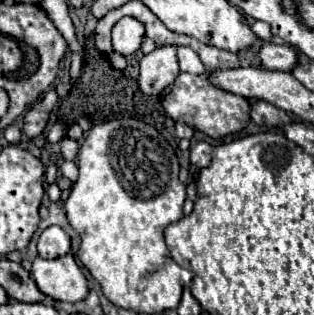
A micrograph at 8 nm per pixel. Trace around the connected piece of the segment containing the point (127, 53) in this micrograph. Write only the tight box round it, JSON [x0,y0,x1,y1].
[111,17,145,57]

